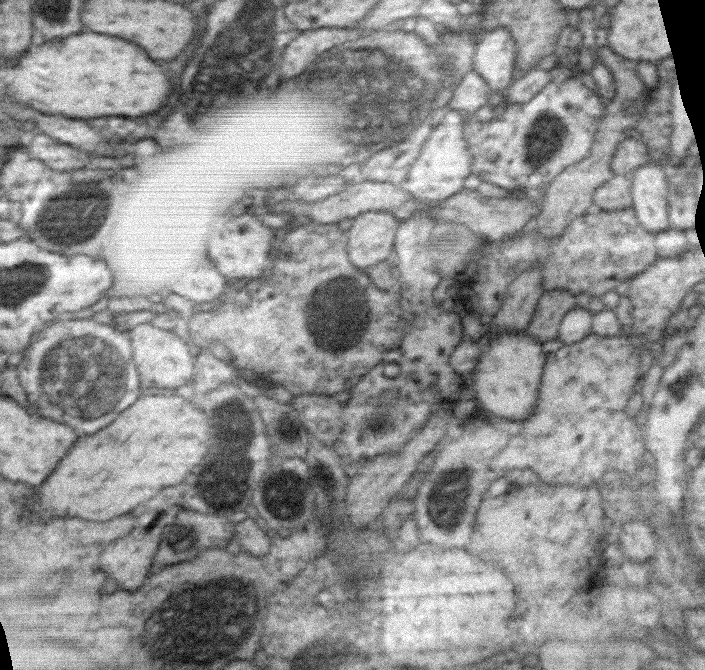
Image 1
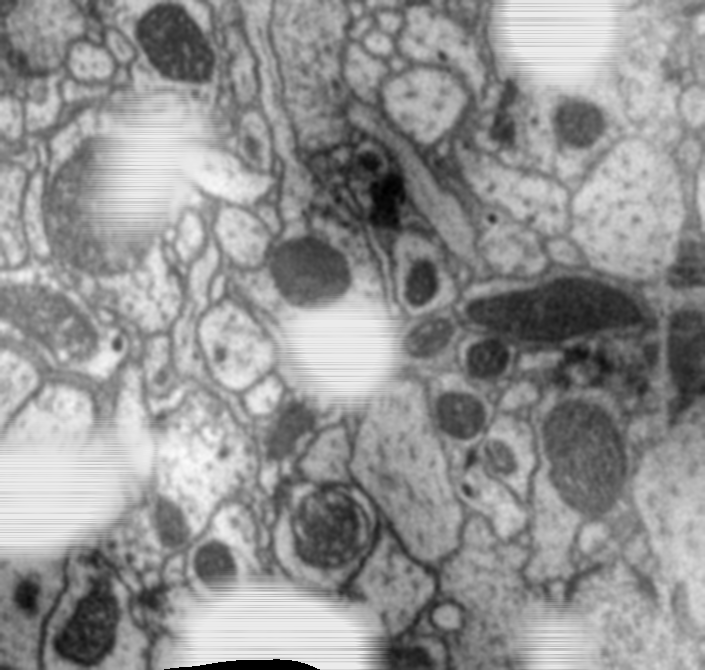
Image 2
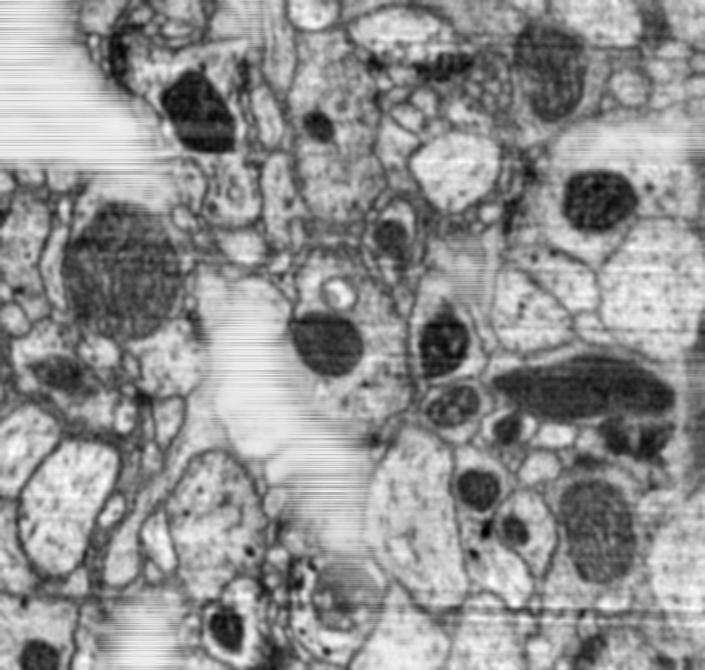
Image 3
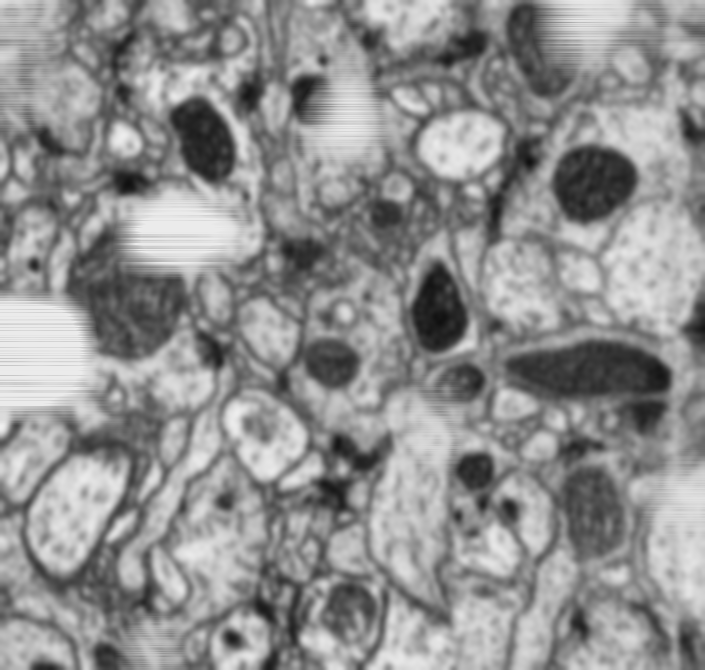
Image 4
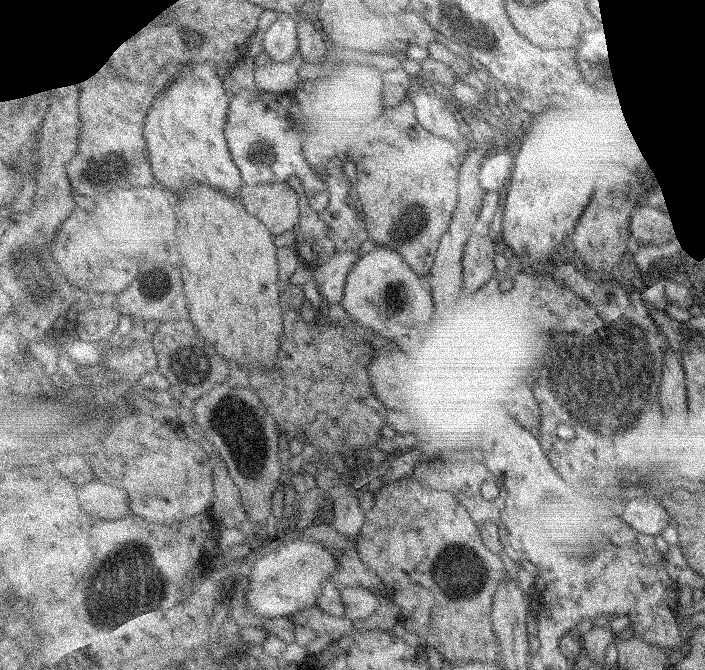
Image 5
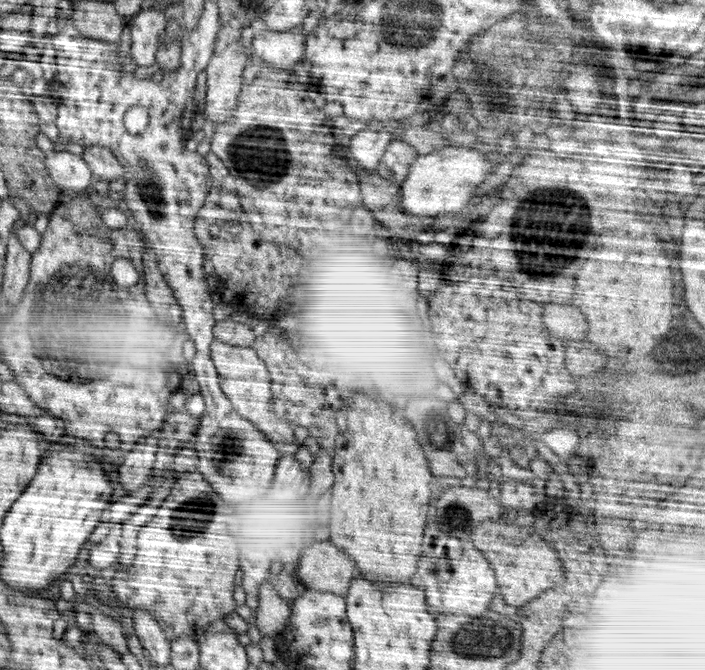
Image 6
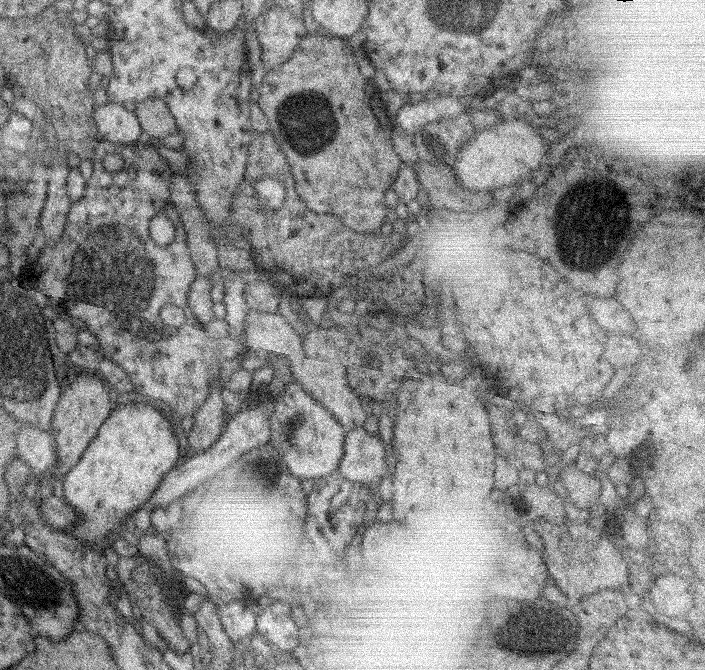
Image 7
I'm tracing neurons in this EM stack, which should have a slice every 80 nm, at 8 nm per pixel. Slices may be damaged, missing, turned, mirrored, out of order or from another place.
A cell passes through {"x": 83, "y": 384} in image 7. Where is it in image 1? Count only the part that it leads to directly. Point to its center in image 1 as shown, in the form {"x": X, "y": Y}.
{"x": 163, "y": 31}

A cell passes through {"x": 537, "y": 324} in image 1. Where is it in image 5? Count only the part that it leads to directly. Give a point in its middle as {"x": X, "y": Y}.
{"x": 350, "y": 572}

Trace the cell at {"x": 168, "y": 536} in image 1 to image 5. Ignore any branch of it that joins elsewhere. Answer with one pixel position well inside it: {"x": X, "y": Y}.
{"x": 87, "y": 261}

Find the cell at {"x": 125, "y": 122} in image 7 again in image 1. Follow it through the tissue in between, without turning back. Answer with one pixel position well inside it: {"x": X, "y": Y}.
{"x": 495, "y": 53}

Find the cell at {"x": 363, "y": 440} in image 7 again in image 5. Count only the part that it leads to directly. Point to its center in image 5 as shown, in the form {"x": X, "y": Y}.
{"x": 330, "y": 279}

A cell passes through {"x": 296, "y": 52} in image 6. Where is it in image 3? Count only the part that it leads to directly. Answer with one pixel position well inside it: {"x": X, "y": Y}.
{"x": 308, "y": 13}

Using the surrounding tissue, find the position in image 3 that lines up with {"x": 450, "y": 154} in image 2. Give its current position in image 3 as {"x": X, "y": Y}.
{"x": 471, "y": 227}

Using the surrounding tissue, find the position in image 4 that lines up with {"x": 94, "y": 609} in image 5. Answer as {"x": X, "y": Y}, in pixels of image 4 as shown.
{"x": 628, "y": 176}

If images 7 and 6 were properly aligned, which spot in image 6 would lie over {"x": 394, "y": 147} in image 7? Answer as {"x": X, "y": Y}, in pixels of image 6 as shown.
{"x": 349, "y": 173}

